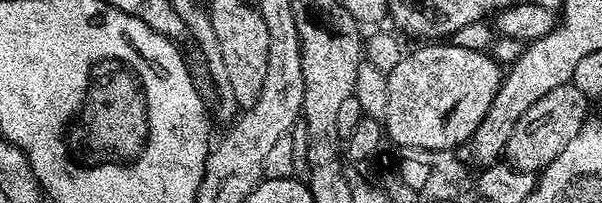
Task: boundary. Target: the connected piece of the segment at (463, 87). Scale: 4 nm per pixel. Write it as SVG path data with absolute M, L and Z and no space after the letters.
M424 43L421 49L413 53L405 52L401 61L388 74L386 91L386 115L382 122L389 142L401 145L401 150L408 149L448 149L455 150L471 141L478 123L490 111L490 103L500 90L502 69L487 52L479 53L476 49L467 49L464 45L452 43Z

